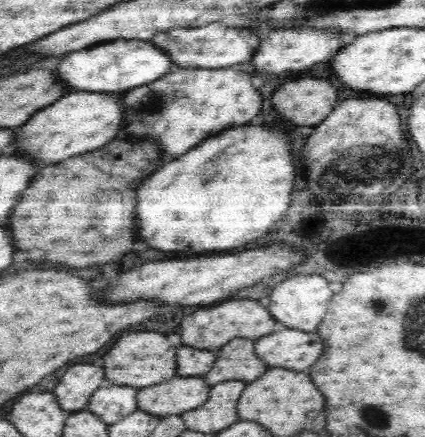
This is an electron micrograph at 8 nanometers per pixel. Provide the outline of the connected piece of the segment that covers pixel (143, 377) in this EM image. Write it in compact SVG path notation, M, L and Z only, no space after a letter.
M133 332L123 338L105 354L105 376L107 380L123 386L145 388L151 384L159 384L171 380L175 376L177 358L175 346L159 332Z

